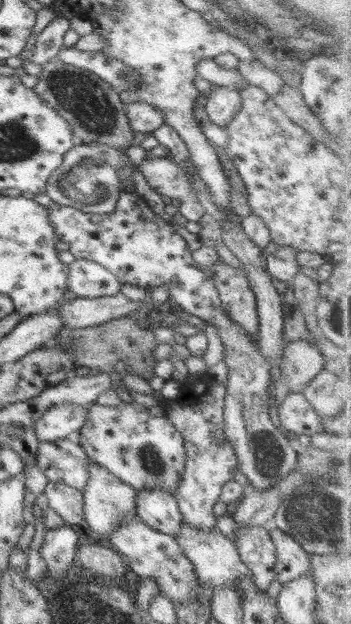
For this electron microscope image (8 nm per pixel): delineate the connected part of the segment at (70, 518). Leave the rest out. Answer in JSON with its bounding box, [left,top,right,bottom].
[44,482,84,526]

